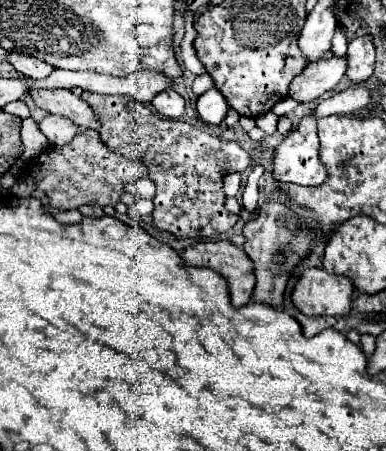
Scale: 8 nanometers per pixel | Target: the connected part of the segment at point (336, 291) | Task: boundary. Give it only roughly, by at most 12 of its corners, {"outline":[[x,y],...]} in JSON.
{"outline":[[308,268],[292,292],[306,316],[348,316],[350,278]]}

